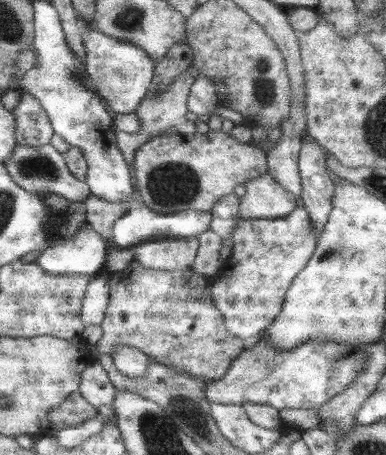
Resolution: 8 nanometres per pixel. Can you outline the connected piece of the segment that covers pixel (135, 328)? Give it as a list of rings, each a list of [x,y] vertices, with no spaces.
[[[134,259],[128,263],[128,267],[122,271],[114,271],[114,273],[108,273],[108,288],[110,288],[110,303],[108,303],[108,309],[106,309],[102,325],[102,338],[96,343],[96,353],[97,355],[112,355],[113,351],[118,348],[118,346],[128,346],[140,350],[145,353],[149,359],[153,361],[159,361],[171,369],[183,369],[187,371],[188,375],[195,377],[196,379],[205,379],[206,381],[212,382],[213,380],[220,379],[226,370],[230,367],[232,360],[242,352],[247,352],[246,345],[244,345],[244,340],[232,336],[228,330],[226,330],[226,325],[222,314],[216,310],[216,304],[212,300],[212,283],[208,282],[204,276],[192,269],[186,270],[176,270],[176,271],[164,271],[164,270],[154,270],[154,269],[144,269],[140,267],[138,262]]]

